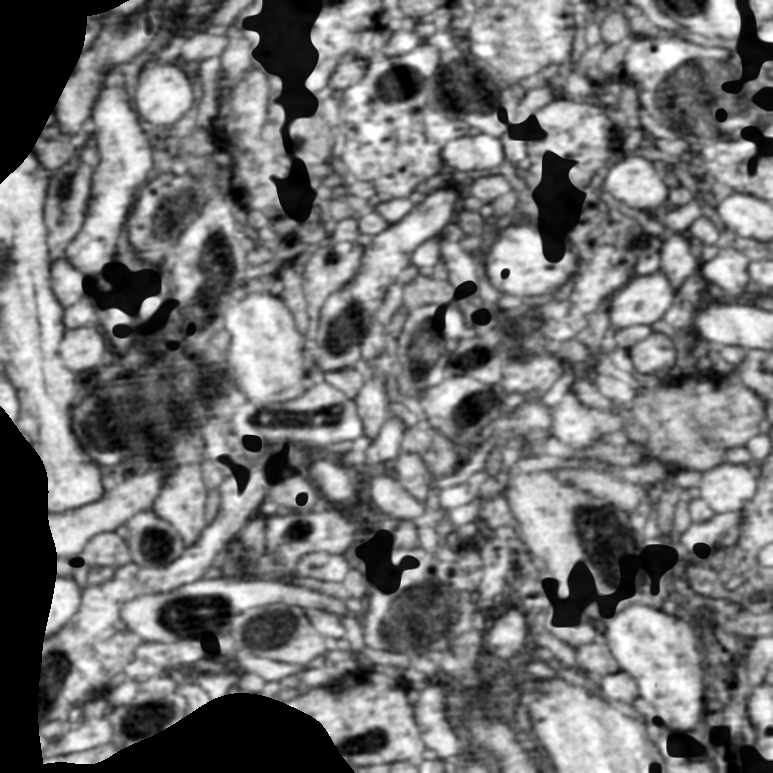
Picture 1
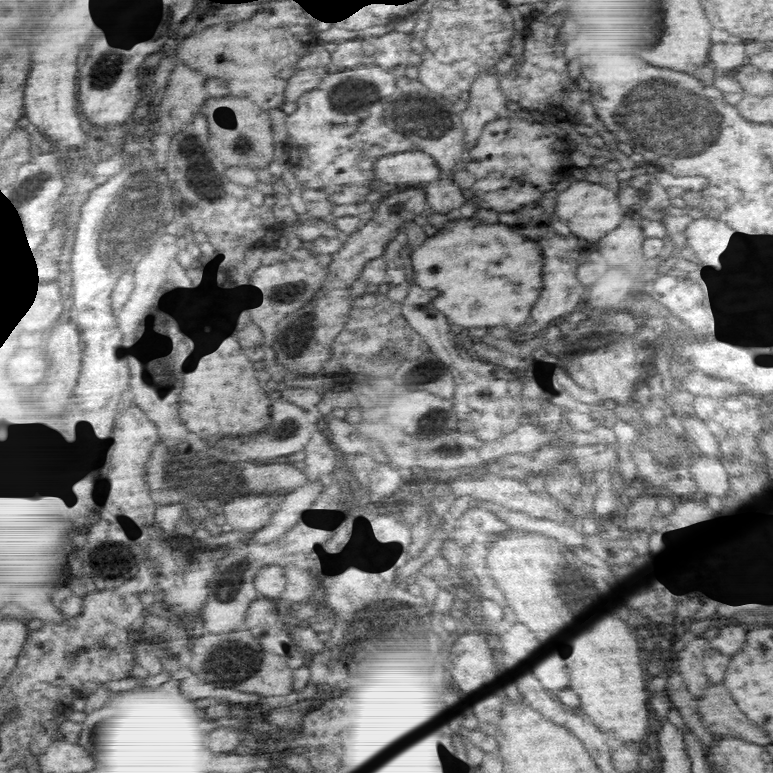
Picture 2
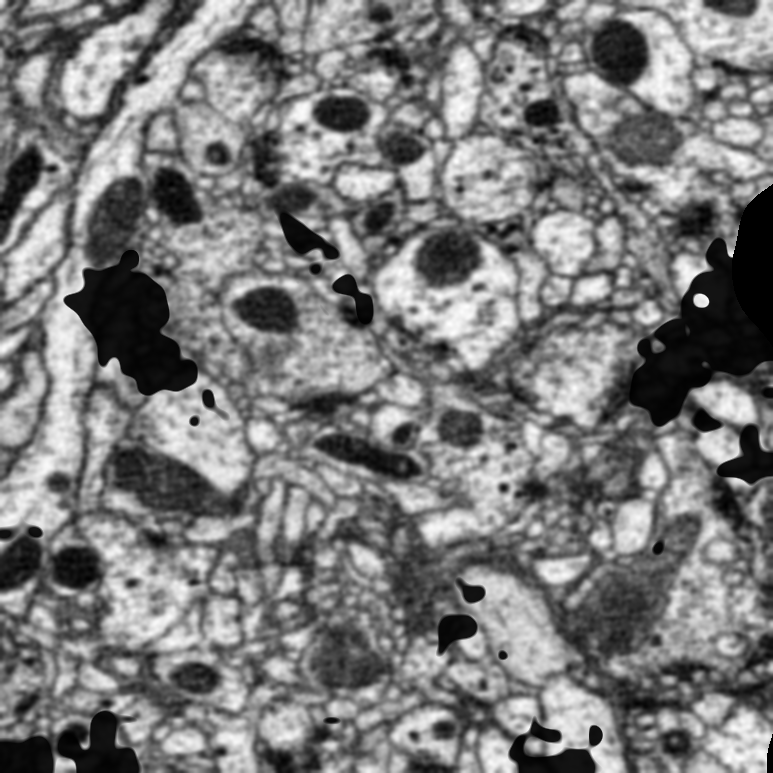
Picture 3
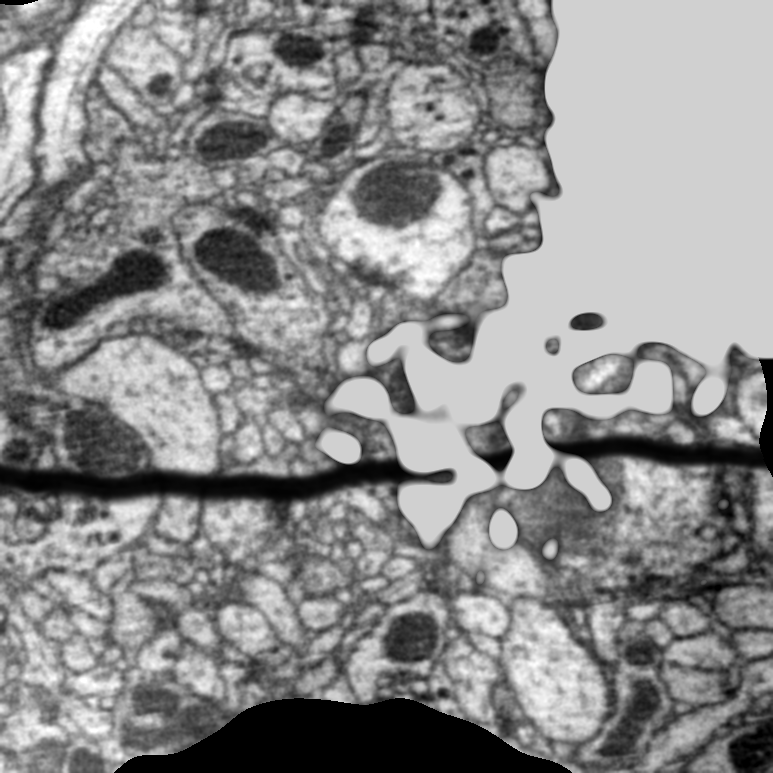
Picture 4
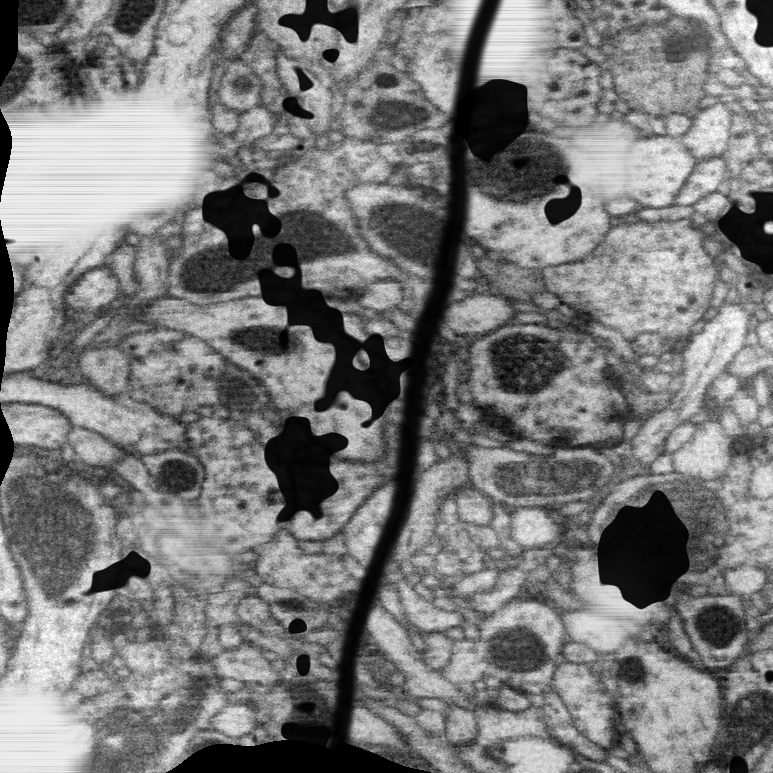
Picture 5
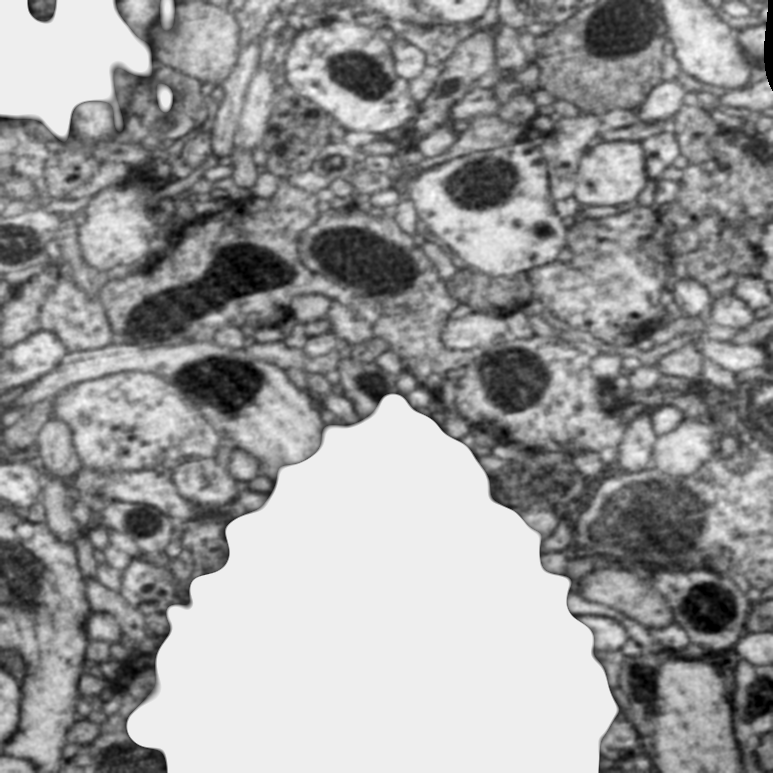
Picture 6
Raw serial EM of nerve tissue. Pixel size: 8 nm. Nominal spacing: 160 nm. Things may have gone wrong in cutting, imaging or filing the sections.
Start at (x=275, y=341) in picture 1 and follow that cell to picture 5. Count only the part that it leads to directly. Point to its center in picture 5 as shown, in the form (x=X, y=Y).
(x=311, y=369)

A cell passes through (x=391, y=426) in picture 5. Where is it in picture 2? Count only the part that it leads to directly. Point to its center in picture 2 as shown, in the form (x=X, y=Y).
(x=264, y=621)

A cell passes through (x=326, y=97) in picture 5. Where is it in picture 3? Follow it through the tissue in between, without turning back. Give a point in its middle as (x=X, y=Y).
(x=161, y=135)

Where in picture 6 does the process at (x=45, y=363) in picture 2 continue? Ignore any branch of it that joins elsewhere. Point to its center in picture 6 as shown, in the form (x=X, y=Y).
(x=41, y=354)

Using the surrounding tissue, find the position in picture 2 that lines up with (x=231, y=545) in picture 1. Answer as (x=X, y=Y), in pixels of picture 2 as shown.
(x=185, y=568)

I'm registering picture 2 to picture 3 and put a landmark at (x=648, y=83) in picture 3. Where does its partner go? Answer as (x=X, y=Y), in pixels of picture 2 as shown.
(x=673, y=59)

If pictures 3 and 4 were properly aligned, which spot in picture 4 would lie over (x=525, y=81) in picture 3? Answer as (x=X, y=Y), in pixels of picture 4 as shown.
(x=468, y=10)

